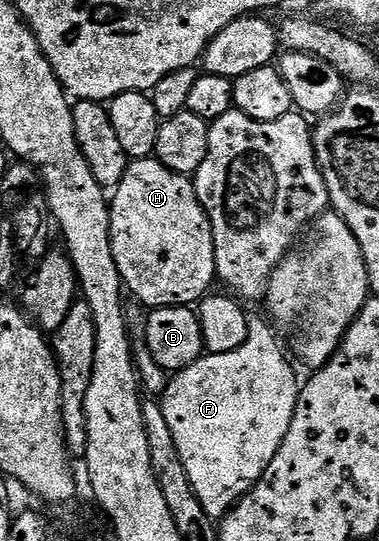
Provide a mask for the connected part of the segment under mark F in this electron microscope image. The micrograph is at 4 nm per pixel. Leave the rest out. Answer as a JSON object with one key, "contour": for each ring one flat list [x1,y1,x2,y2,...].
{"contour":[[255,315,249,316,246,343,234,351,208,353,187,365,169,380,159,402,174,437,178,456,186,469,190,487,206,515,213,519,224,518,229,509,256,486,266,467,270,467,270,459,278,455,278,447,282,447,286,431,290,431,300,398,302,385,299,380,296,382,293,362,277,330,265,321]]}

